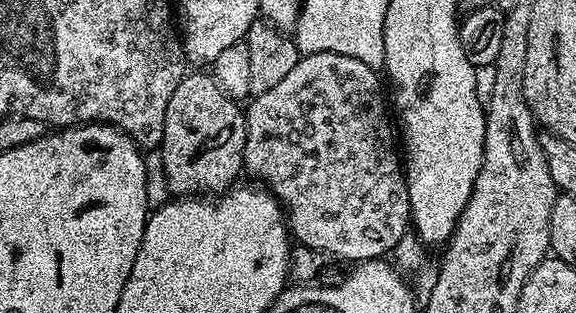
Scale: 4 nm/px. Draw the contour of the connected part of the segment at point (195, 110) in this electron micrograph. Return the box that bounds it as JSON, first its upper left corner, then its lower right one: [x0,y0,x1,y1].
[160,74,246,196]

